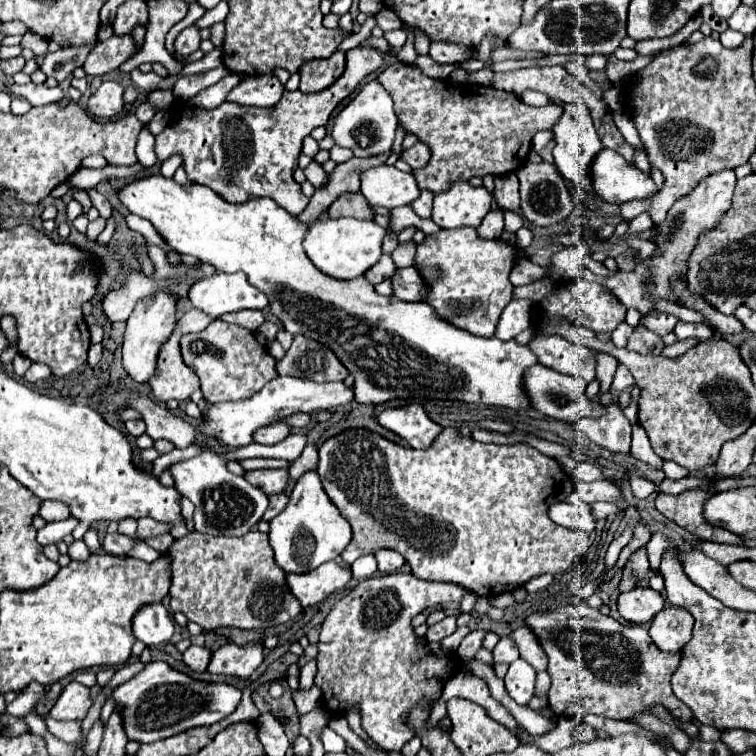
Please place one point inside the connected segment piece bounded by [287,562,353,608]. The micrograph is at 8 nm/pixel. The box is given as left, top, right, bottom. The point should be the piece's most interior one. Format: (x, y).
(311, 588)

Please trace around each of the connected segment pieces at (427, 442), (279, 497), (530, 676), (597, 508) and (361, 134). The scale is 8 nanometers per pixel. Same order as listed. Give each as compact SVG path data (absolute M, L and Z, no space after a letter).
M409 404L403 408L387 408L379 414L377 422L401 436L411 448L429 448L437 434L443 430L439 424L429 420L419 404Z
M271 494L271 496L269 496L269 508L267 508L263 520L271 522L277 514L281 514L281 512L285 510L287 502L289 502L289 496L287 496L287 494Z
M517 658L517 662L509 664L507 676L505 676L505 688L509 696L519 704L527 706L533 692L535 692L535 670L529 662L523 658Z
M595 502L595 504L591 504L591 508L593 508L595 518L607 518L609 514L615 516L619 512L619 508L615 504L609 504L609 502Z
M369 80L361 88L361 92L335 116L331 136L339 146L351 148L355 156L375 156L391 150L395 130L397 130L397 116L393 112L393 100L389 92L377 80Z

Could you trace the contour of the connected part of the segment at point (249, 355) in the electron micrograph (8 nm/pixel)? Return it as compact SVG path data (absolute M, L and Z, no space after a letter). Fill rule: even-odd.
M215 320L203 332L183 334L179 344L183 362L197 372L197 376L201 378L203 398L211 404L249 398L259 392L269 380L279 376L275 368L277 360L269 354L267 346L261 346L257 342L255 332L237 324Z

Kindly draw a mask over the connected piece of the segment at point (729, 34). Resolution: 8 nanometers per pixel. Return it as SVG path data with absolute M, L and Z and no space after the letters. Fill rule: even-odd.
M727 28L725 32L721 32L721 38L719 38L719 40L721 40L721 44L723 44L725 48L735 48L735 46L741 46L743 38L745 38L745 36L741 36L739 32Z

